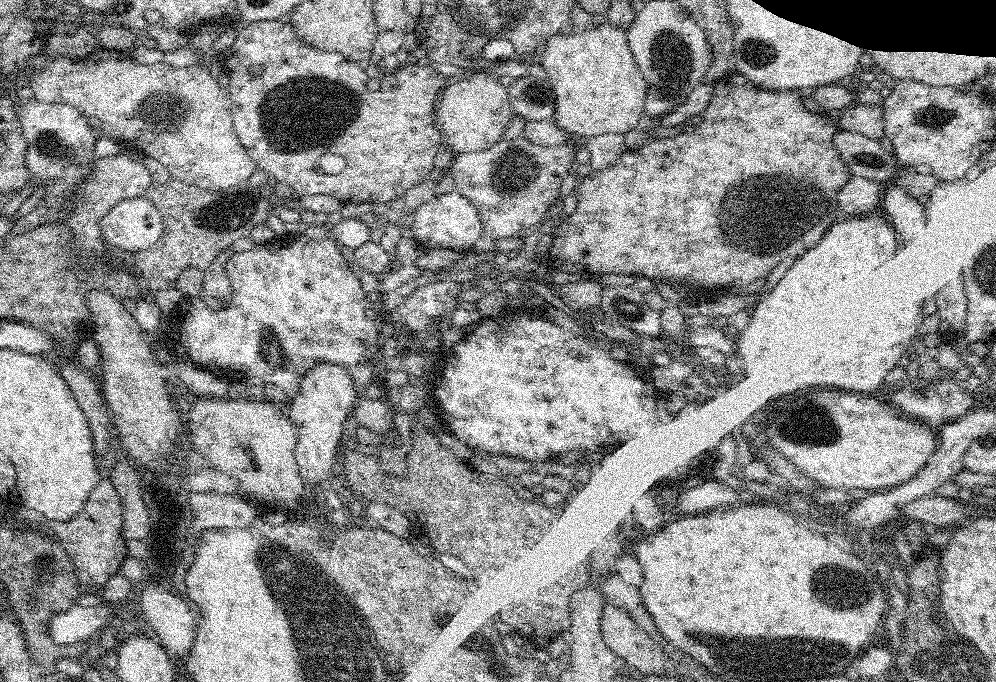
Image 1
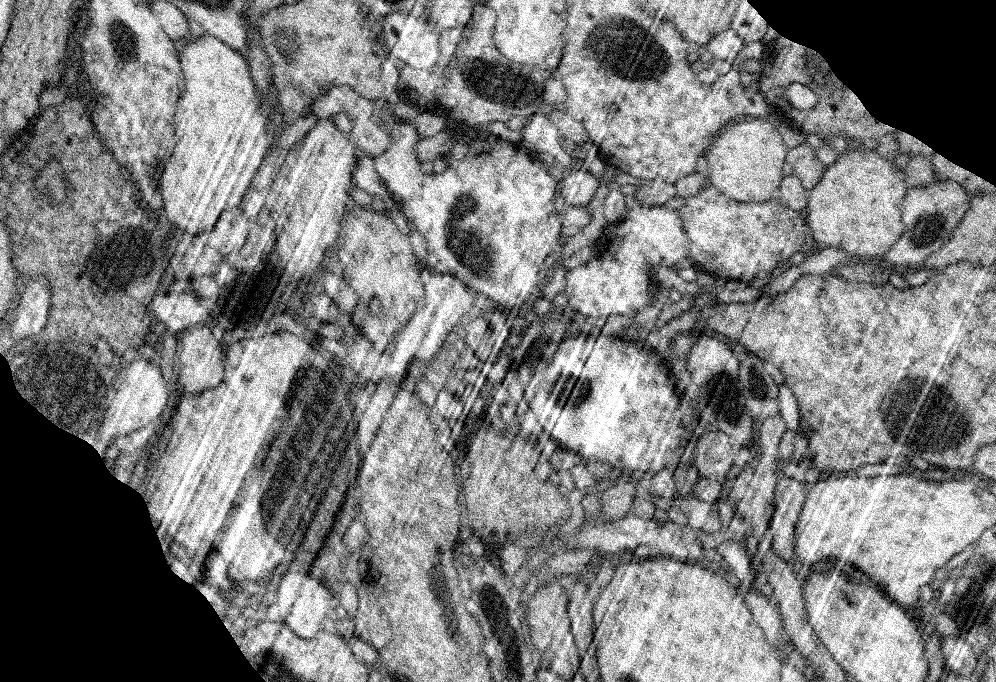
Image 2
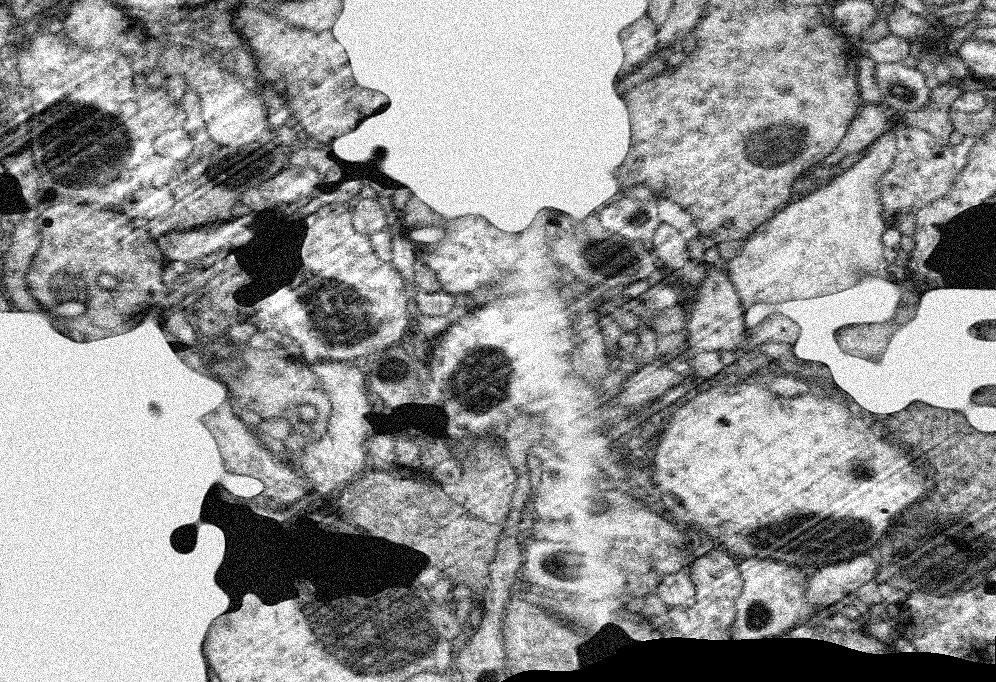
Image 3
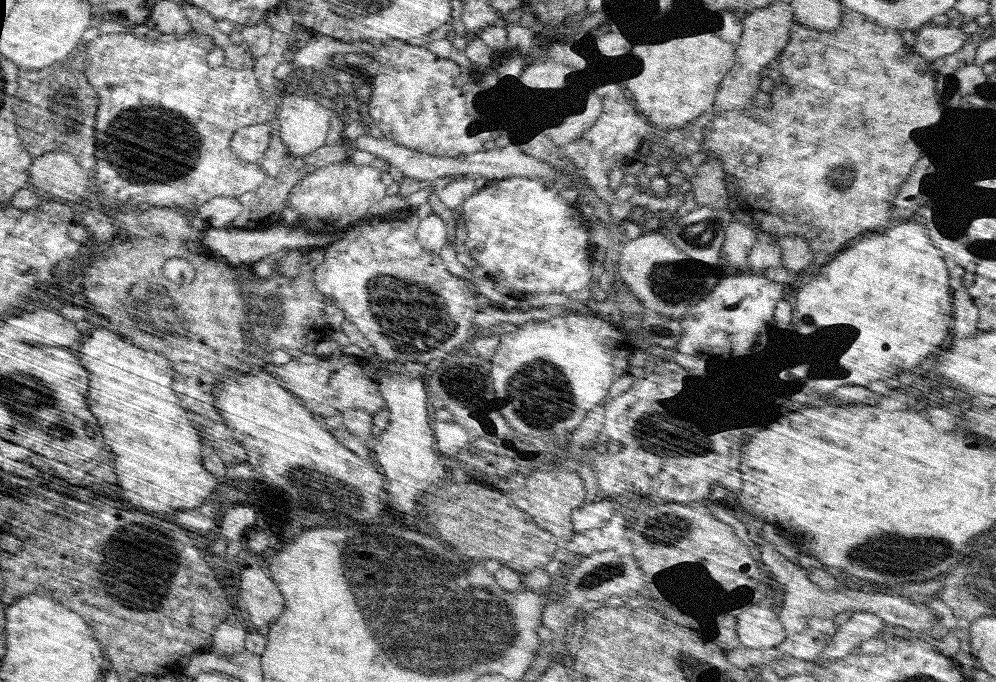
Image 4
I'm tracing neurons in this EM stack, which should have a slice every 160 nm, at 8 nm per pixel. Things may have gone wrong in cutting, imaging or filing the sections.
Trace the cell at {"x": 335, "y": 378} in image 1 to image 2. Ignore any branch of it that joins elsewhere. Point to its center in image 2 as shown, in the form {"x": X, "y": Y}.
{"x": 448, "y": 301}

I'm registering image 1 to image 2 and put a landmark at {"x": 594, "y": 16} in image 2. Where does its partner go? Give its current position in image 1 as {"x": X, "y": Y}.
{"x": 266, "y": 102}

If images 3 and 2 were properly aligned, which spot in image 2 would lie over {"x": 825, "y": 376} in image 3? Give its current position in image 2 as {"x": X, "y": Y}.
{"x": 807, "y": 629}

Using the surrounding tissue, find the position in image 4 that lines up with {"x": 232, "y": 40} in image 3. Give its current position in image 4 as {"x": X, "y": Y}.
{"x": 301, "y": 45}

